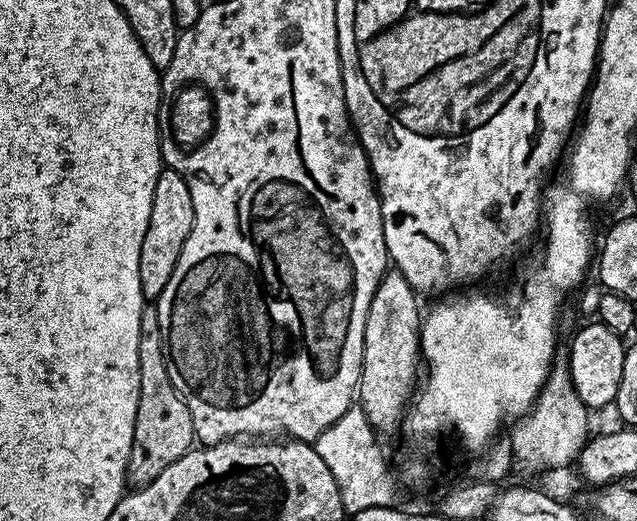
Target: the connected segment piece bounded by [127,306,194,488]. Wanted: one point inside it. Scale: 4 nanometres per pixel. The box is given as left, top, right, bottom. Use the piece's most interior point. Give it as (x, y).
(163, 431)

